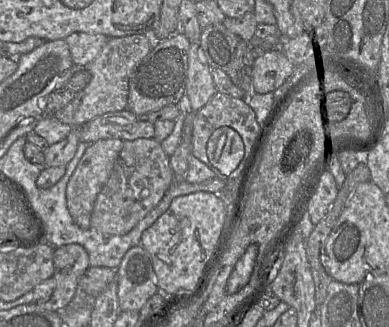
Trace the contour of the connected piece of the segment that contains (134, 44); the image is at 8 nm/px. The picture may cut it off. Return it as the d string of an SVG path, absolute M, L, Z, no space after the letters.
M144 34L109 38L98 56L85 67L90 72L89 83L54 116L62 123L79 128L98 116L127 109L131 72L151 49L151 44Z

